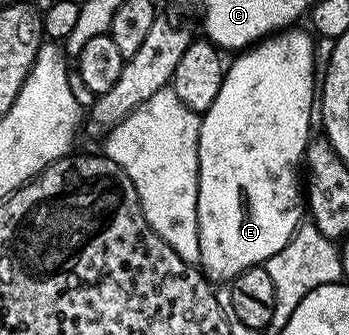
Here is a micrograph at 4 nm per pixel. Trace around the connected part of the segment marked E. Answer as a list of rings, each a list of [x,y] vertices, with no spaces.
[[[292,26],[282,32],[274,33],[256,43],[254,46],[240,51],[235,61],[230,61],[225,78],[221,82],[221,94],[217,94],[213,106],[202,113],[199,122],[199,189],[197,190],[197,226],[201,242],[201,258],[199,264],[208,281],[234,280],[241,270],[249,270],[266,265],[267,259],[277,250],[281,250],[291,240],[291,235],[301,223],[299,211],[304,211],[305,204],[301,199],[301,165],[311,133],[311,107],[317,104],[317,76],[315,80],[315,56],[317,57],[317,40],[310,31],[302,32],[299,26]]]

